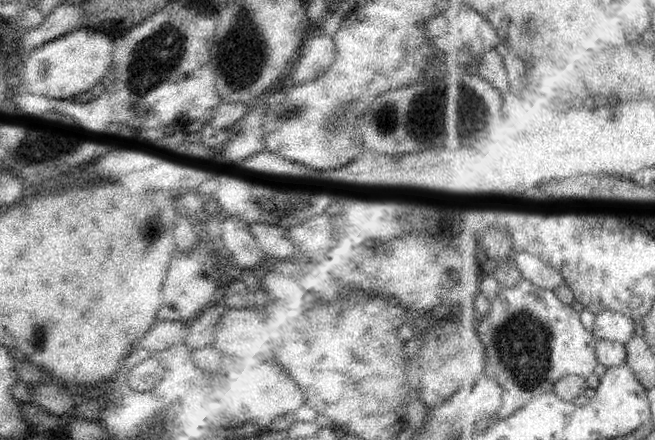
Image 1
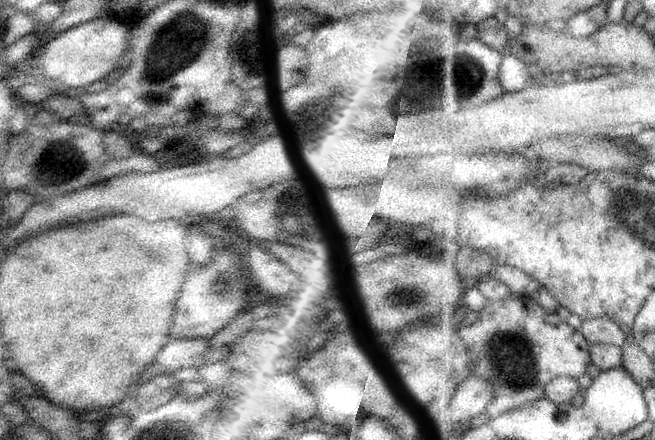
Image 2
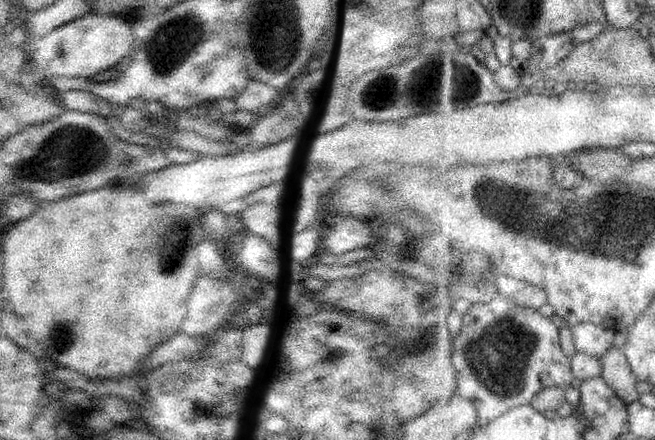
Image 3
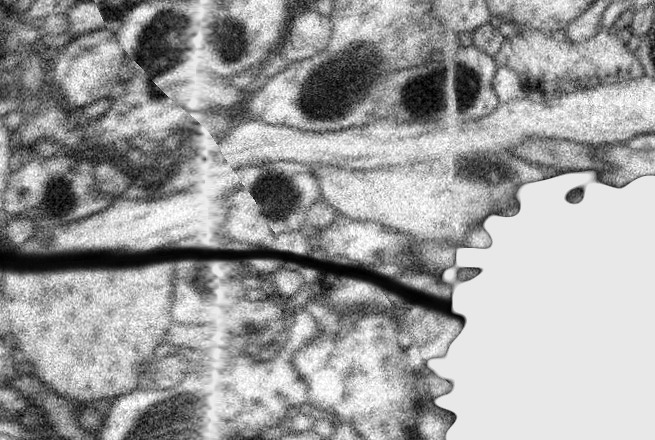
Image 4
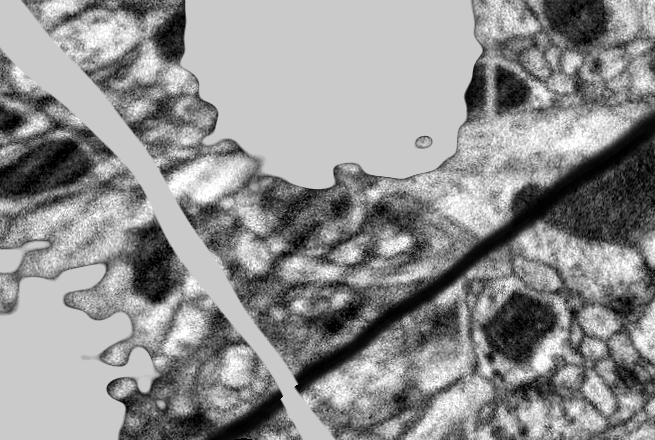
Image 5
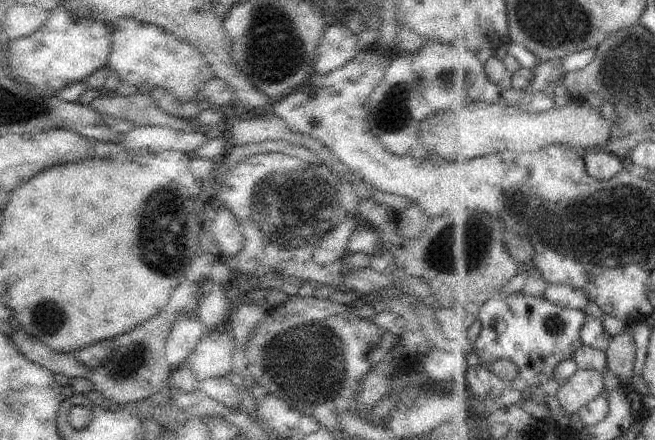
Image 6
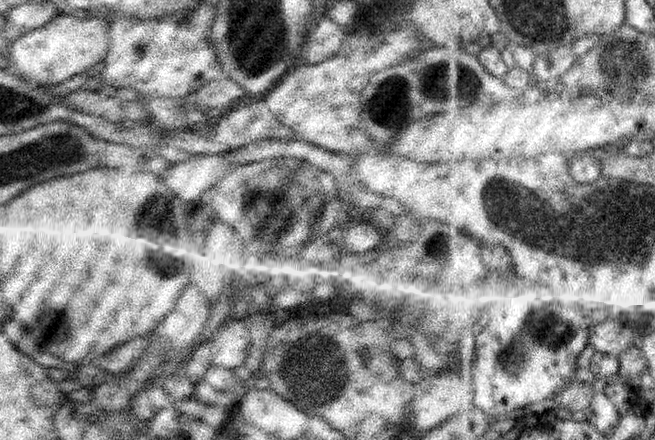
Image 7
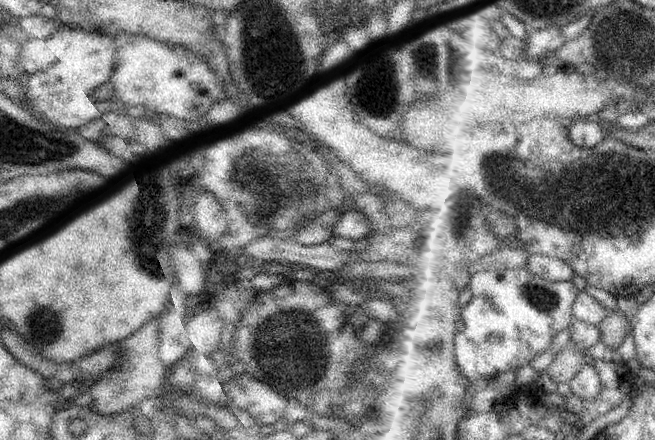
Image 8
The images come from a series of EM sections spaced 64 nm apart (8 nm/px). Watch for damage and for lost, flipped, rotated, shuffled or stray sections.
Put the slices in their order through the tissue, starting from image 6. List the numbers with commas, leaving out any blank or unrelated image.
6, 8, 7, 5, 3, 1, 2, 4

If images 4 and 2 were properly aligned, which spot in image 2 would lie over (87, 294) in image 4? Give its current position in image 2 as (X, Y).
(80, 316)

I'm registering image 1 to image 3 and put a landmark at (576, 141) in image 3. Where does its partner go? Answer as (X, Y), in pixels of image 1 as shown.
(589, 164)

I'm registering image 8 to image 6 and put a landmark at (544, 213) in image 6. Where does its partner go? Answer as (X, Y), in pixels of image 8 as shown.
(532, 181)

